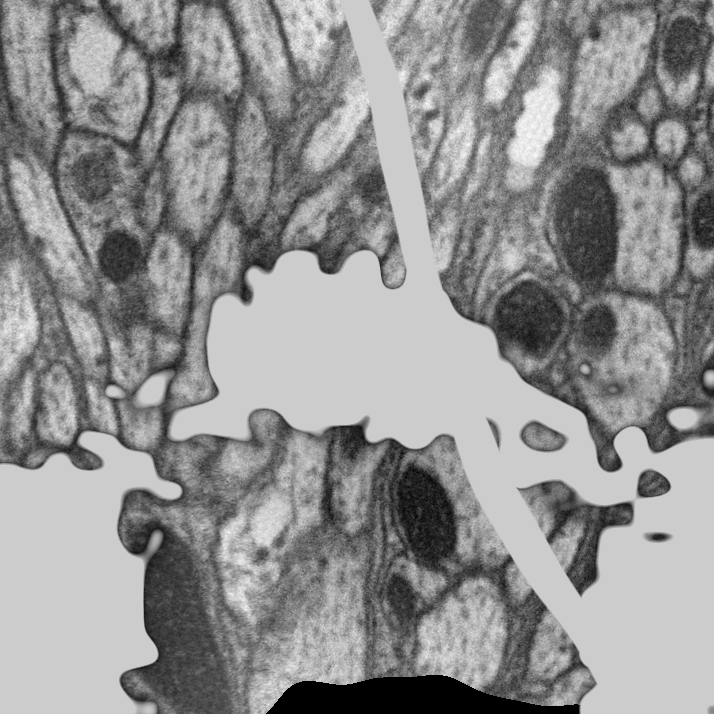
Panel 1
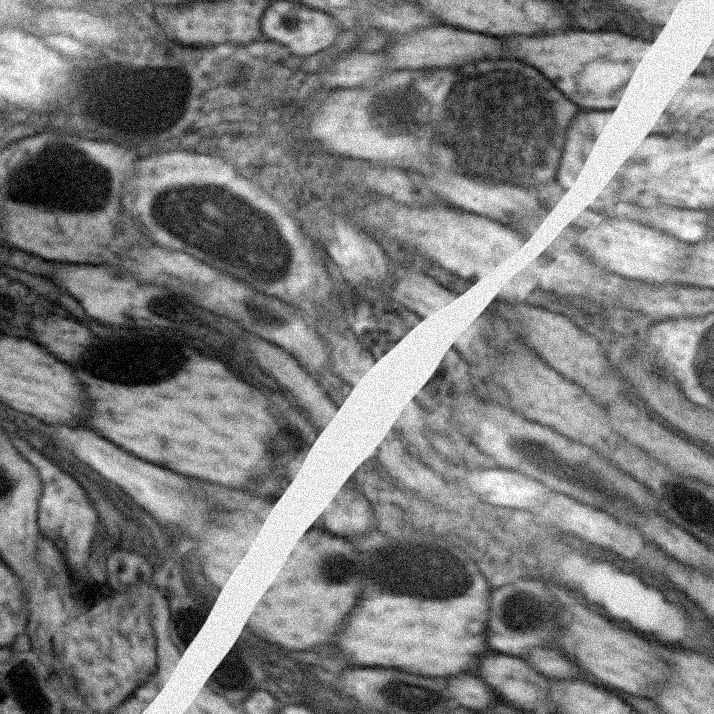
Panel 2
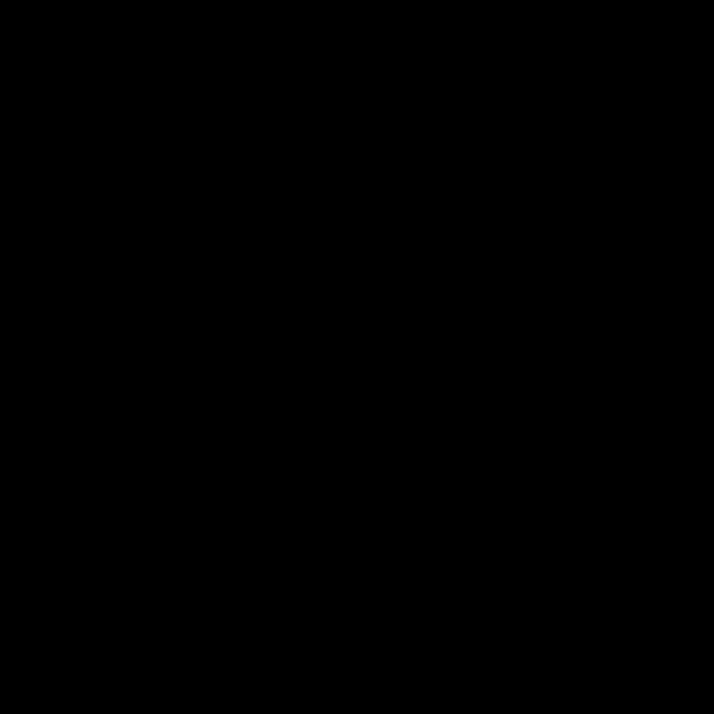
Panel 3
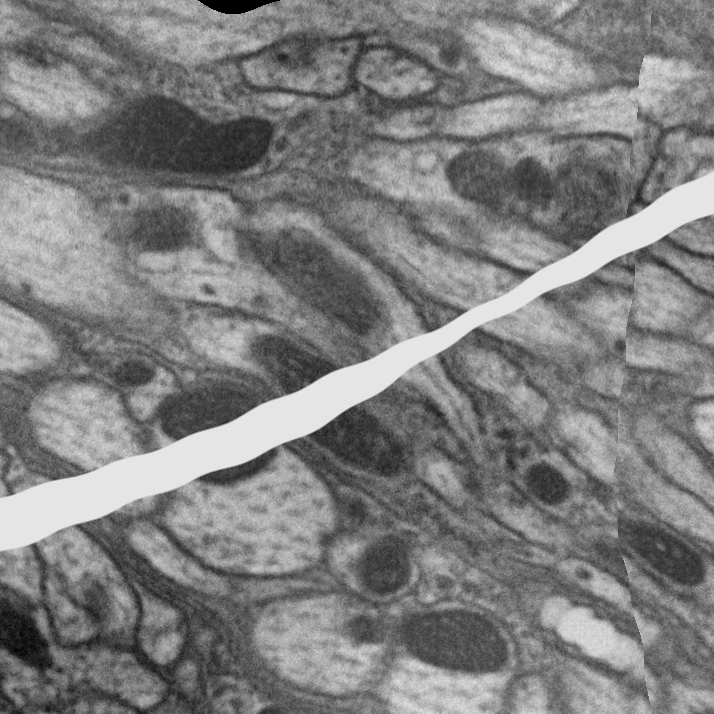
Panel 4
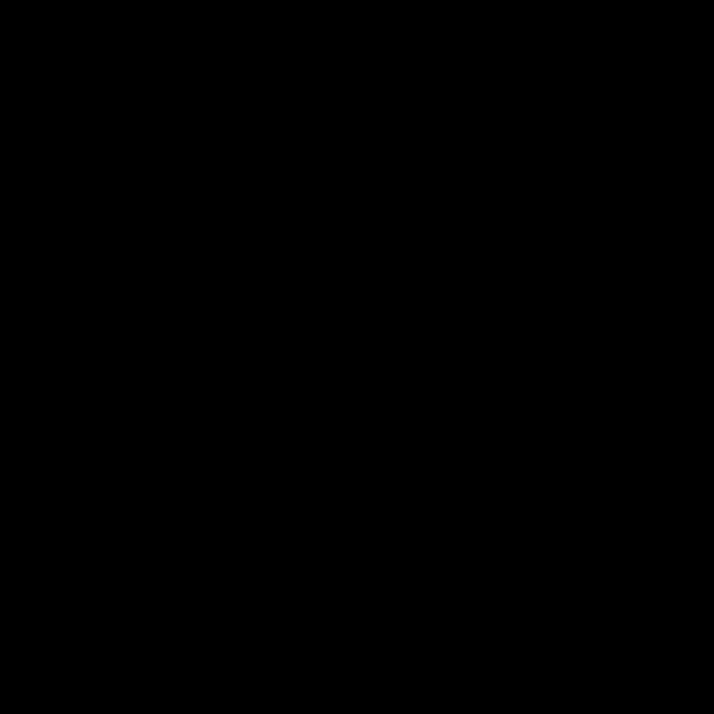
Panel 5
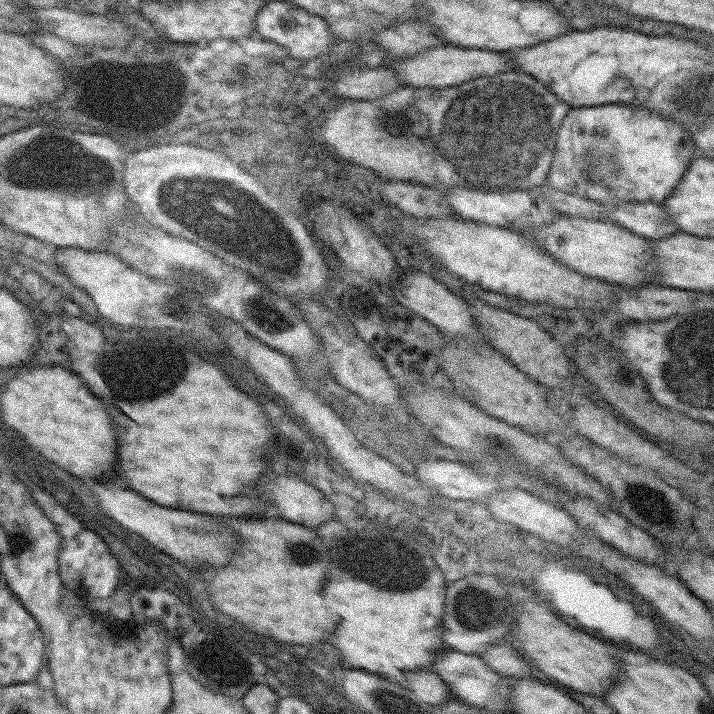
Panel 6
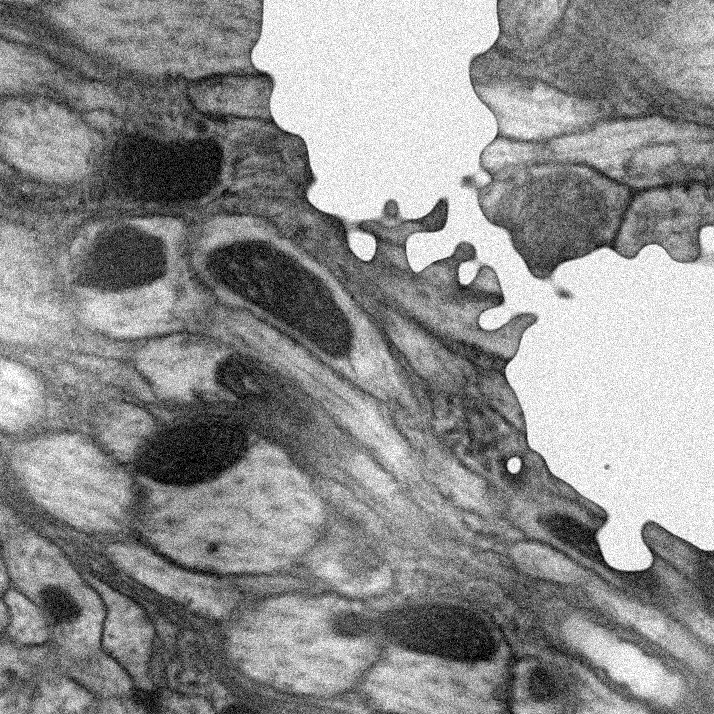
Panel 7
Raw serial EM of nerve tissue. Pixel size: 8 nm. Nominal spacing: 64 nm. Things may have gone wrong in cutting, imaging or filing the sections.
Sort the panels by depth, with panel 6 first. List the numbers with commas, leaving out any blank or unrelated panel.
6, 2, 7, 4, 1

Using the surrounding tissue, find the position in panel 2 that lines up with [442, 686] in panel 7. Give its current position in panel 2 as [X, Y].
[413, 629]

